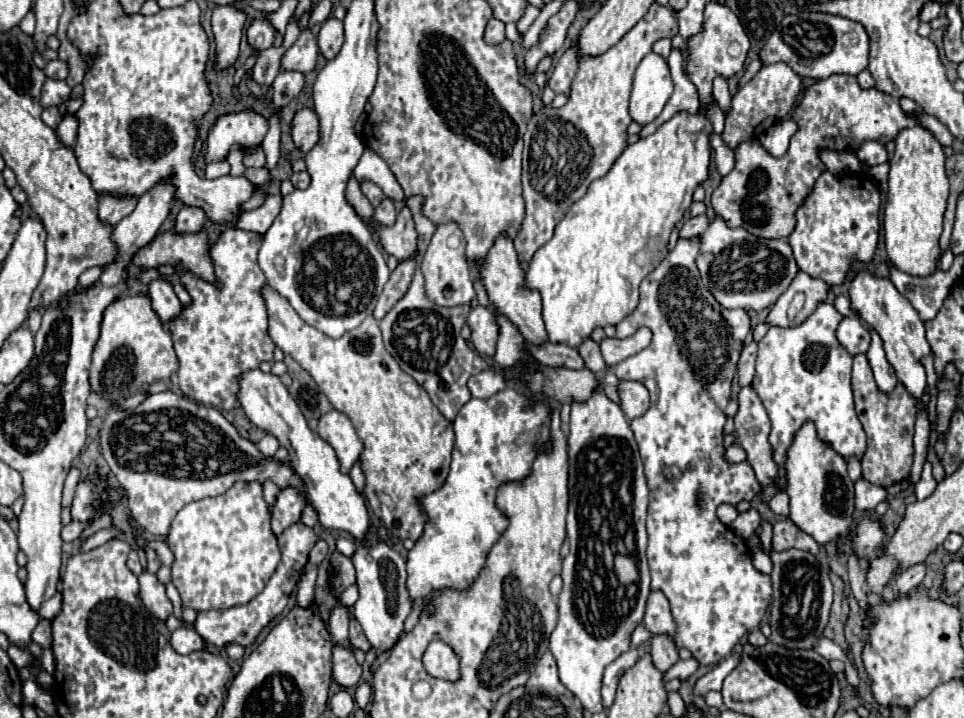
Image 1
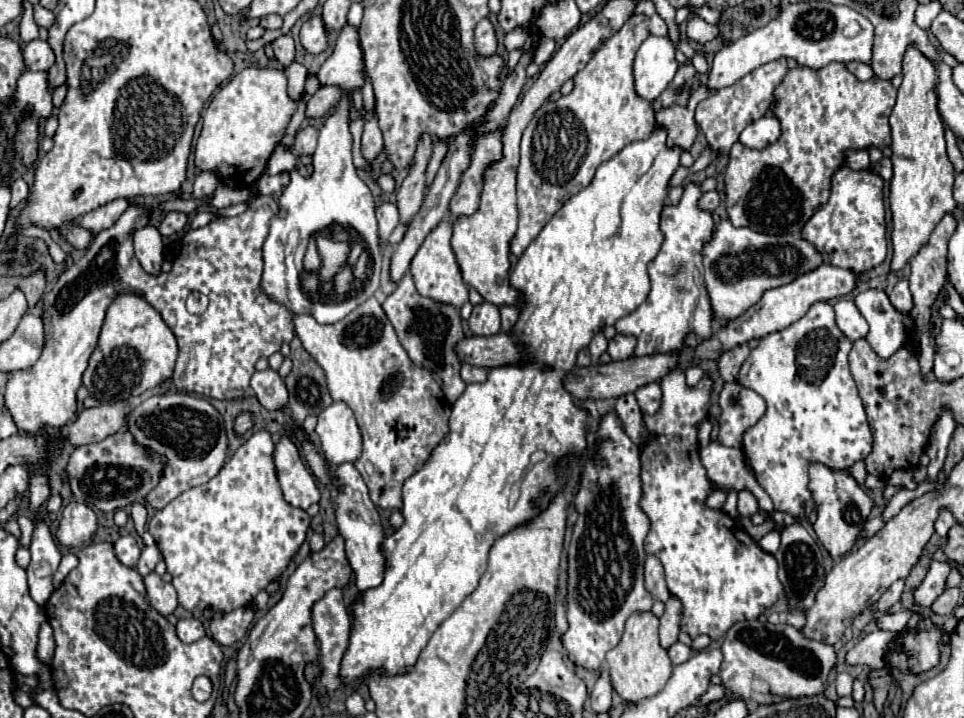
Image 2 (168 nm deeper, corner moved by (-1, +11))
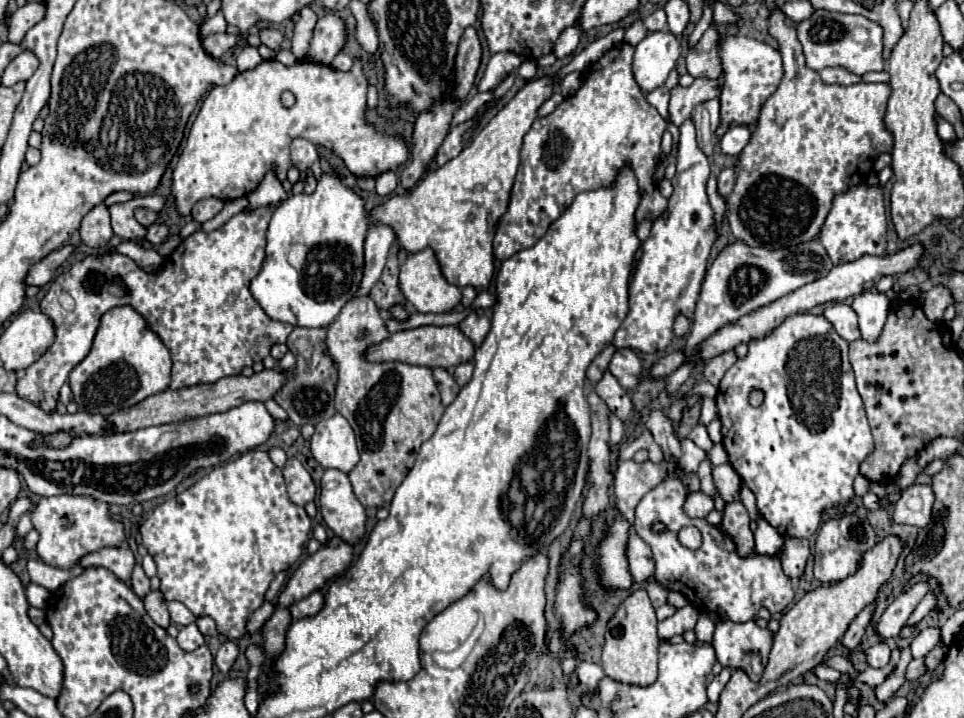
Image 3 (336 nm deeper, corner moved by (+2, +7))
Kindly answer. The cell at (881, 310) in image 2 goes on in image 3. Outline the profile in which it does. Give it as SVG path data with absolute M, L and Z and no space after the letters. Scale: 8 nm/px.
M862 292L854 296L852 308L858 314L858 326L860 326L862 338L868 342L878 340L886 322L890 298L880 292Z

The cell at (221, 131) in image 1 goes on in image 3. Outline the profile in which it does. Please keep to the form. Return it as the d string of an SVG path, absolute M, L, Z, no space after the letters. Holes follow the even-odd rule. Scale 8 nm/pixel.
M354 58L354 64L348 72L334 70L332 66L318 64L312 60L298 60L292 66L284 66L278 60L262 60L256 68L236 74L236 78L226 86L214 86L202 102L202 108L188 132L188 140L184 152L178 158L178 164L172 172L172 200L176 212L180 216L188 216L192 206L202 198L220 198L220 200L236 200L244 198L252 192L266 172L276 166L276 172L286 178L288 168L292 166L288 156L288 146L294 138L306 138L316 146L332 150L354 176L370 176L376 178L382 172L396 170L400 164L408 160L408 146L402 136L388 136L378 132L372 124L366 122L364 114L368 110L366 104L368 80L362 70L360 58ZM290 90L296 96L296 104L292 108L284 108L280 104L280 94Z

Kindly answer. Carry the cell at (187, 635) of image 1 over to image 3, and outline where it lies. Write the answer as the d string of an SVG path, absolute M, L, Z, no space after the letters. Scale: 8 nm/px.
M188 624L188 626L180 628L176 640L178 640L178 646L180 646L182 650L186 650L186 652L192 652L192 650L196 650L198 646L204 644L204 636L200 634L200 630L198 630L196 624Z

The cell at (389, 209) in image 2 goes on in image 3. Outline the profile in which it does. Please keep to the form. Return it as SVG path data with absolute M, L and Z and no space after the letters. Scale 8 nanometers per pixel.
M370 226L368 228L366 242L364 242L364 274L362 274L360 288L354 296L368 294L370 288L378 282L392 242L394 242L392 228L388 226Z

